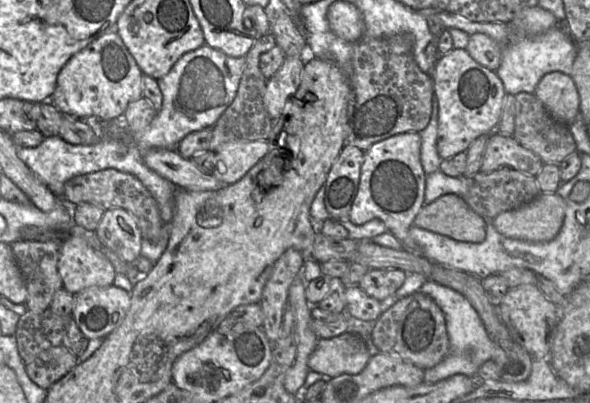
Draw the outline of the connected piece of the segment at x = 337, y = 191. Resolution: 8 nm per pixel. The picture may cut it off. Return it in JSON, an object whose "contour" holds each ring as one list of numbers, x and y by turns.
{"contour":[[345,144,333,163,323,185,325,207,332,218,349,220,363,161,364,151]]}

